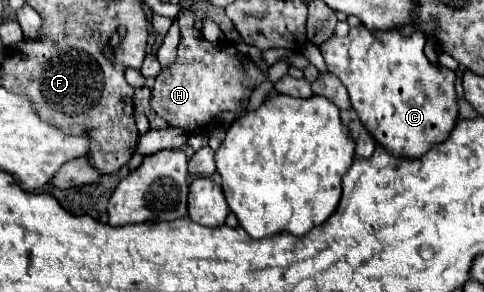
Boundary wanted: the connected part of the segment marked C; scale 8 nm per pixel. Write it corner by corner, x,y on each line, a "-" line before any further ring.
359,24
349,30
347,36
333,36
319,46
327,68
341,78
345,84
351,106
359,114
365,128
373,138
385,146
395,156
421,156
429,146
443,142
455,126
457,120
457,94
455,94
455,74
445,66
435,66
423,54
425,34
413,32
411,36
401,34
399,30
369,30

